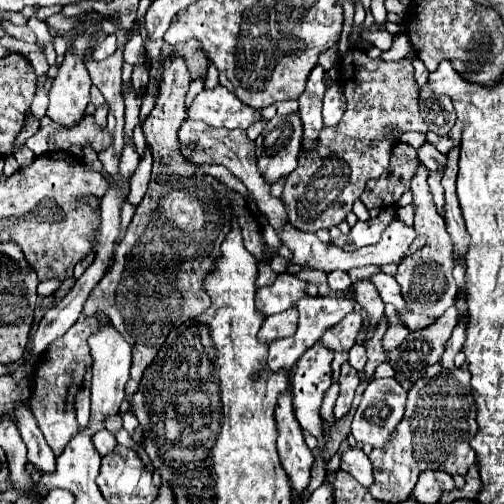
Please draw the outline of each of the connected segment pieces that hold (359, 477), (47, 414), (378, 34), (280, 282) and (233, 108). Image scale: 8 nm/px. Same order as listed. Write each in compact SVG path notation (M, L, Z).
M351 448L341 456L341 470L349 472L361 486L371 488L371 484L373 484L373 464L361 448Z
M99 312L99 316L89 316L89 318L81 314L81 318L77 320L77 324L73 324L73 328L69 328L61 338L49 344L49 348L41 358L41 364L33 374L31 408L47 444L57 456L63 452L65 444L69 442L69 436L73 436L73 432L77 432L79 428L75 418L75 396L83 386L87 368L91 368L93 364L87 340L91 334L97 334L97 330L101 330L103 324L107 322L109 322L109 316L103 312Z
M365 28L361 32L361 38L369 40L371 44L375 44L381 50L389 50L391 44L393 44L393 36L387 30L369 30L369 28Z
M277 274L277 280L271 286L263 286L257 290L257 308L267 316L285 312L297 304L297 300L309 296L305 292L307 284L293 274Z
M215 86L213 90L203 88L189 106L189 118L201 120L215 128L243 128L259 120L259 110L245 106L237 96L233 96L225 86Z

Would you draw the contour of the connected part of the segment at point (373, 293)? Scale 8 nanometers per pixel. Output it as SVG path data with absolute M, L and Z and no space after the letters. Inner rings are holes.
M363 278L363 280L357 280L353 282L353 290L355 290L355 300L369 312L371 316L371 328L365 336L365 340L371 338L373 334L373 328L379 324L379 320L383 318L383 310L385 310L385 302L381 300L375 284L369 280L369 278Z

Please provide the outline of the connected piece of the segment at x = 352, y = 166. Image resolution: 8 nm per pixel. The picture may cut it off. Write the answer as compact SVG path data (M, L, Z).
M351 46L339 60L339 84L343 86L347 98L347 110L343 120L335 128L323 128L317 148L313 152L303 152L299 156L297 168L287 176L285 190L281 200L285 200L285 208L289 214L289 222L295 228L317 232L319 228L331 228L345 220L351 212L353 202L361 196L367 180L379 178L383 170L389 166L391 148L397 142L399 134L405 132L421 132L427 134L427 124L419 114L419 86L415 80L415 70L409 58L401 58L395 62L385 62L383 58L369 58L361 46Z

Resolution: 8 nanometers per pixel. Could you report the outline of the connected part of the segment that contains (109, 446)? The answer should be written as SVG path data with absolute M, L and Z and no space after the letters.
M107 430L97 432L97 434L93 436L93 444L95 444L95 448L97 448L97 452L99 452L101 456L107 456L107 454L113 452L113 448L117 446L115 436L113 436L111 432L107 432Z

